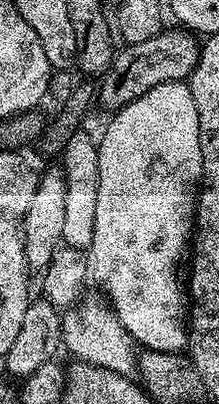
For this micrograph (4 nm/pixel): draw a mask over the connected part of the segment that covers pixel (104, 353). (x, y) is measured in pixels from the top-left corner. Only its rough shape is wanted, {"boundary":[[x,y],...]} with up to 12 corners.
{"boundary":[[102,293],[62,315],[72,359],[134,375],[131,335]]}

